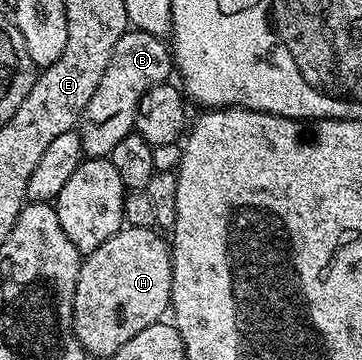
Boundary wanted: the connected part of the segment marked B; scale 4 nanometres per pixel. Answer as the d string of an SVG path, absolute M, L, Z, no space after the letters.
M135 30L124 32L114 46L114 54L110 54L106 74L102 74L102 82L98 82L94 98L86 102L86 110L80 116L78 131L85 157L111 157L114 146L118 146L122 138L133 135L138 102L142 94L146 94L146 90L154 86L165 83L171 77L168 75L173 75L173 72L172 53L169 45L161 37Z

